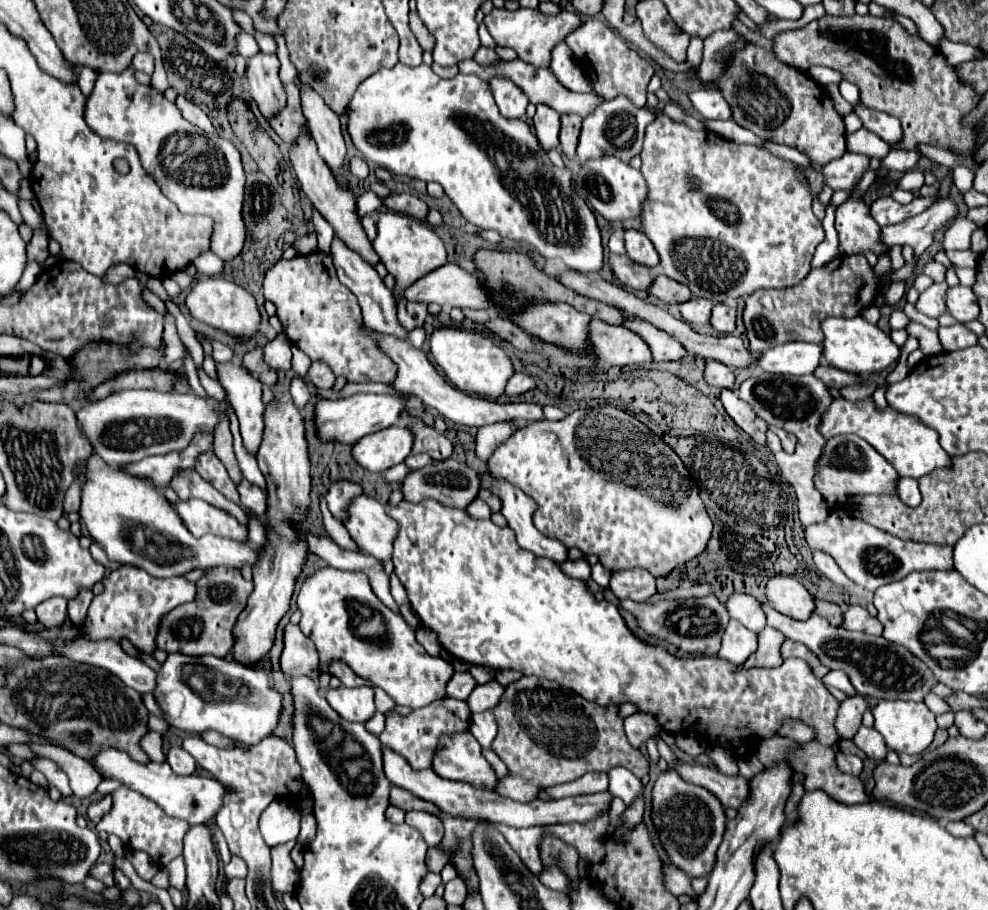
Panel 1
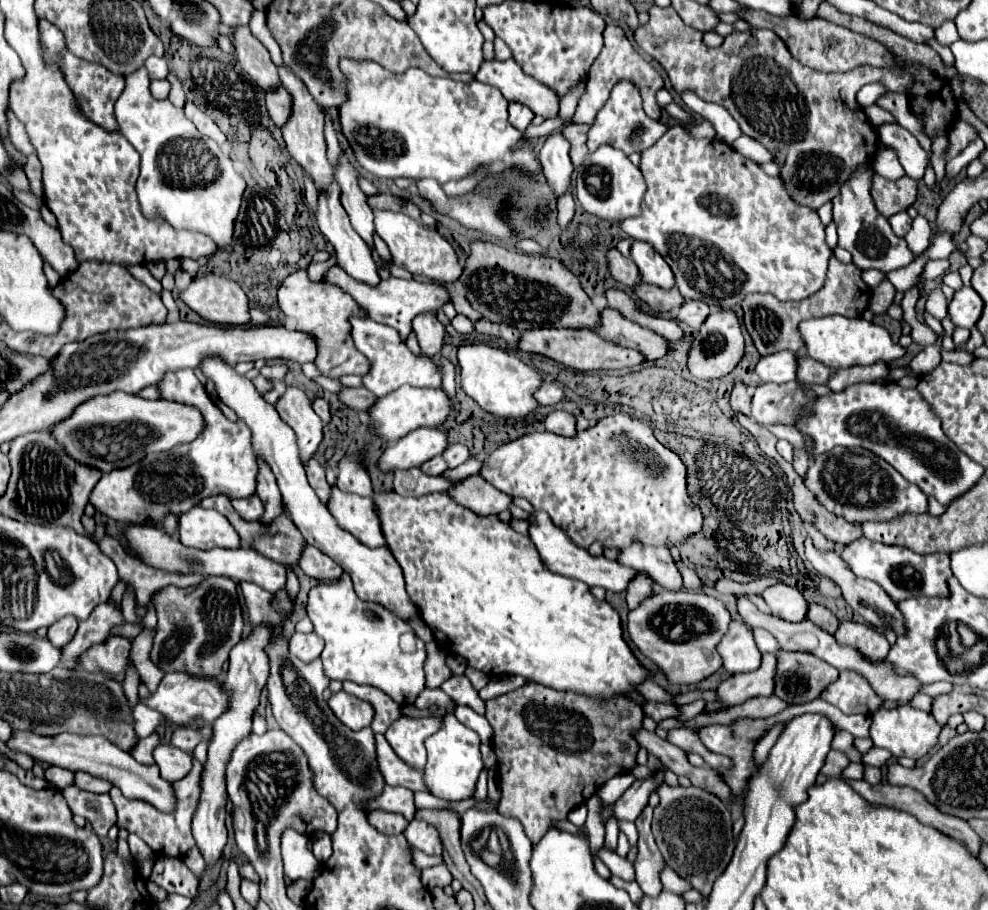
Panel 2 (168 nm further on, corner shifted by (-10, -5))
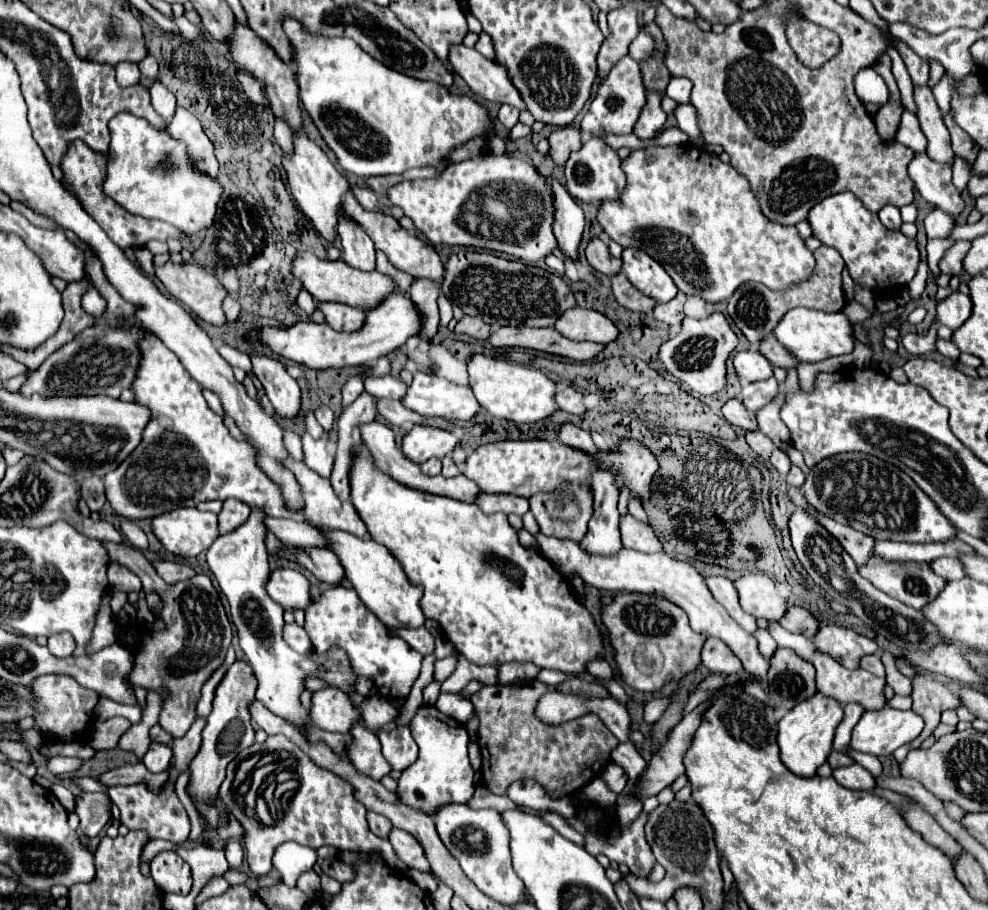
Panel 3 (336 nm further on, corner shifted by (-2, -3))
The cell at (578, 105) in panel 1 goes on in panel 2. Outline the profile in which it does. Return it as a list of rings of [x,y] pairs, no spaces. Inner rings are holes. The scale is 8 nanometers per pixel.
[[[512,58],[510,60],[484,60],[476,80],[496,86],[508,102],[522,102],[526,104],[534,114],[540,114],[544,118],[554,118],[558,114],[560,96],[552,92],[546,84],[540,84],[538,80],[532,80]]]

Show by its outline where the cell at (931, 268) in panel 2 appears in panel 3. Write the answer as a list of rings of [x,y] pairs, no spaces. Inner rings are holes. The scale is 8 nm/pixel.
[[[956,242],[952,248],[946,250],[946,254],[940,260],[940,270],[942,274],[950,274],[950,276],[958,276],[963,271],[964,256],[968,254],[971,248],[971,242]]]

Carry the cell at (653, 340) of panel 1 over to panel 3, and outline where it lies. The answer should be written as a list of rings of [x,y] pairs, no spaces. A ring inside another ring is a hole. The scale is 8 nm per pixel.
[[[572,308],[564,312],[556,320],[554,330],[576,342],[590,340],[590,342],[608,344],[618,336],[618,328],[604,314],[586,308]]]

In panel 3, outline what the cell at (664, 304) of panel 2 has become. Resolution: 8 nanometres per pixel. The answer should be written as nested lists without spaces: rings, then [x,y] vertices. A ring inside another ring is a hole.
[[[622,272],[616,274],[616,276],[610,276],[610,282],[612,282],[614,298],[616,298],[616,302],[618,302],[620,306],[624,306],[624,308],[628,308],[628,310],[632,310],[632,312],[642,312],[642,314],[652,312],[652,308],[654,308],[656,302],[654,302],[652,298],[640,294],[640,292],[628,282],[628,278],[626,278]]]

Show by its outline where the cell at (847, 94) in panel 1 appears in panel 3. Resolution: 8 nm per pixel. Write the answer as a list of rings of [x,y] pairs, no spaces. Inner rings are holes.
[[[864,68],[854,78],[856,94],[864,104],[878,104],[884,106],[890,100],[890,92],[886,88],[886,82],[874,68]]]

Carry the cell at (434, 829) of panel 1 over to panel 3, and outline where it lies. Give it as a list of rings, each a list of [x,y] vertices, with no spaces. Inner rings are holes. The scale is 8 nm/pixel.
[[[394,828],[390,832],[390,838],[388,840],[390,840],[396,856],[408,868],[416,868],[416,870],[422,870],[422,872],[430,872],[430,866],[428,866],[428,860],[424,856],[424,850],[422,850],[422,846],[418,846],[418,842],[416,842],[416,838],[412,838],[412,834]]]

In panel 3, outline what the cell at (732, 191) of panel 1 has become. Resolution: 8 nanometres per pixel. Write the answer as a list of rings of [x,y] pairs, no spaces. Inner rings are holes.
[[[692,144],[648,146],[632,150],[632,154],[622,160],[622,170],[626,174],[626,186],[620,198],[602,202],[596,220],[610,240],[622,248],[634,246],[644,250],[662,264],[678,290],[686,296],[694,294],[706,302],[722,302],[744,282],[760,282],[772,290],[782,290],[810,278],[816,262],[796,228],[766,220],[748,180],[716,154]]]

